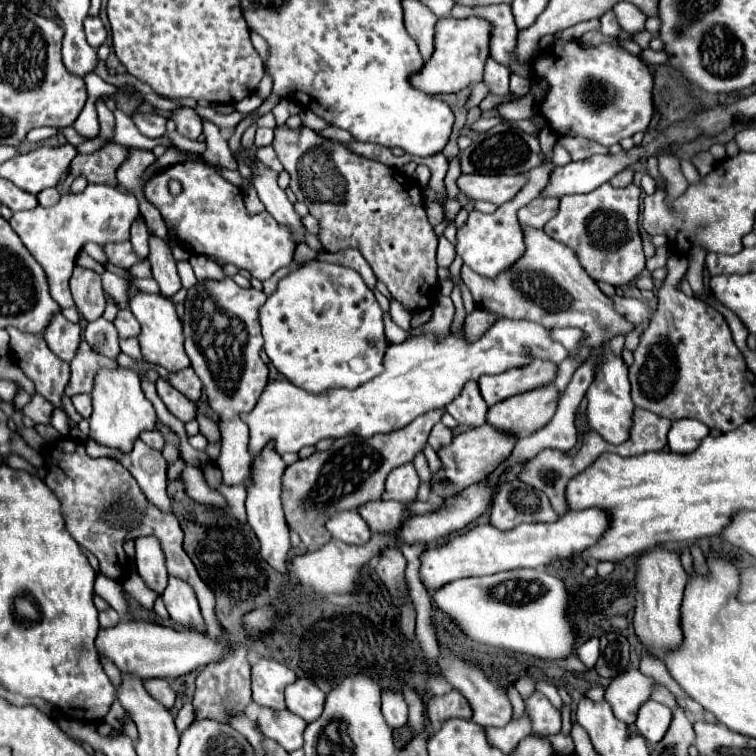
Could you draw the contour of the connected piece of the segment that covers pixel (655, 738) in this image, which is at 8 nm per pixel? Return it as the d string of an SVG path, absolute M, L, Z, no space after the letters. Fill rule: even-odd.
M648 700L638 710L636 728L646 738L648 744L656 744L656 742L660 742L664 738L670 722L672 722L672 710L668 706L664 706L664 704Z

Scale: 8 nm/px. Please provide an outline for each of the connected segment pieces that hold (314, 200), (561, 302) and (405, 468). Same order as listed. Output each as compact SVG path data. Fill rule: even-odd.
M286 124L276 126L274 136L274 150L290 174L290 188L300 202L304 202L310 214L318 220L320 232L318 240L328 252L344 250L344 248L358 248L364 260L376 274L376 280L384 282L394 300L398 300L404 308L416 312L432 306L432 298L436 292L436 246L438 236L434 234L432 226L426 220L422 188L406 174L398 172L396 168L384 166L382 162L364 158L344 144L324 138L318 132L302 132L302 128L292 130Z
M524 228L526 254L494 280L462 266L462 280L470 288L476 306L498 312L504 318L522 318L542 324L544 328L580 328L588 336L588 346L598 346L616 334L628 334L634 326L614 312L612 302L602 294L596 282L584 272L572 248L552 240L544 230Z
M412 462L402 464L398 468L394 468L388 474L386 480L386 492L382 496L382 500L398 500L398 502L412 502L416 498L416 490L418 490L420 478L416 474L416 468Z

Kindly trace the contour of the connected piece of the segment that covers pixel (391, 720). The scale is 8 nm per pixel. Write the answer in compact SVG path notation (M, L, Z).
M384 692L382 694L382 714L390 728L400 728L406 724L408 706L398 692Z

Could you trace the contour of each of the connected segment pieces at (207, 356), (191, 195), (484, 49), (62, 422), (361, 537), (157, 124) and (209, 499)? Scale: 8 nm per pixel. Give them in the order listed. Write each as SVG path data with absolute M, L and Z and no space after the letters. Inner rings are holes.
M232 278L198 280L186 294L184 314L184 348L194 372L204 384L212 410L220 416L222 452L216 466L222 472L224 484L242 484L248 478L248 426L240 422L240 412L250 412L256 406L262 390L268 384L268 366L260 358L262 334L258 324L258 308L266 302L266 294L254 288L240 288Z
M184 162L174 164L172 168L164 168L164 172L154 174L146 182L144 194L162 212L164 222L176 228L176 236L188 252L230 262L238 268L248 270L258 280L270 278L278 268L290 266L292 262L296 250L292 232L288 234L288 228L272 220L272 214L268 212L248 214L242 200L242 190L226 182L210 166L204 166L200 162ZM172 178L182 182L184 190L178 196L172 196L168 192L168 182Z
M438 18L434 34L434 54L420 68L420 72L414 72L410 84L426 94L450 94L466 88L470 82L480 82L484 72L484 62L490 52L488 36L490 36L490 24L486 20Z
M56 408L52 412L52 426L62 434L62 436L68 436L70 434L70 424L68 424L68 414L62 410L62 408Z
M348 510L332 516L326 522L326 528L336 540L352 546L362 546L372 538L368 524L364 522L364 518L360 518L358 510Z
M136 114L132 116L132 120L148 138L162 138L166 134L166 120L158 114Z
M186 466L182 472L182 479L186 486L186 493L193 500L200 504L212 504L220 508L228 506L225 498L208 486L200 468Z

